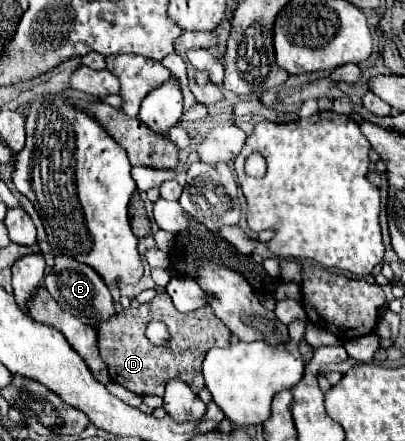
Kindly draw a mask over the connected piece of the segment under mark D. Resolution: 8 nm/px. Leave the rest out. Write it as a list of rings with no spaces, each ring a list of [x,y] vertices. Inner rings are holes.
[[[165,292],[155,294],[155,298],[147,304],[129,306],[121,312],[115,312],[115,316],[111,316],[107,322],[101,322],[97,326],[99,354],[109,368],[109,376],[115,376],[111,380],[139,396],[145,396],[145,394],[163,396],[167,380],[173,380],[173,378],[187,382],[191,390],[199,392],[205,386],[203,374],[201,374],[201,362],[207,350],[213,346],[219,346],[219,348],[229,346],[231,344],[229,338],[231,338],[231,330],[227,330],[227,326],[213,314],[209,306],[183,314],[173,306],[171,296]],[[155,320],[163,322],[169,330],[169,340],[163,346],[155,346],[145,336],[147,324]]]

